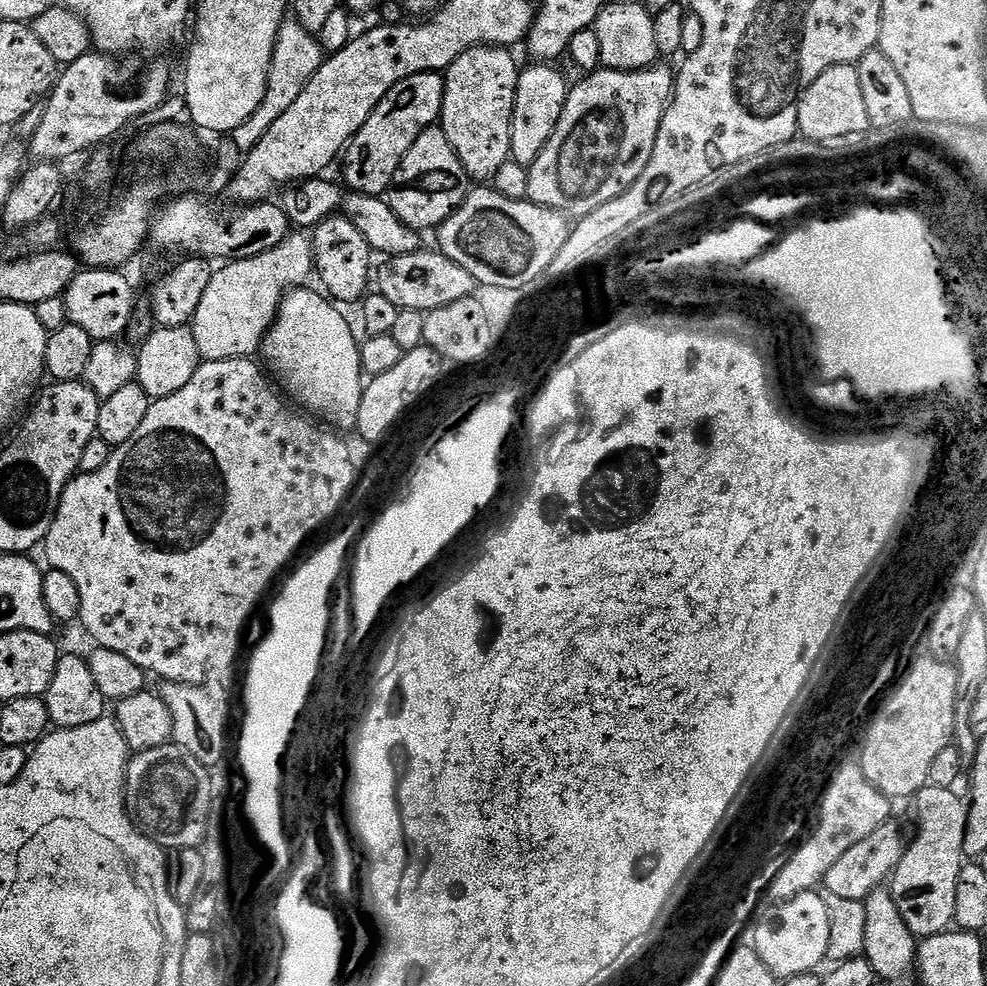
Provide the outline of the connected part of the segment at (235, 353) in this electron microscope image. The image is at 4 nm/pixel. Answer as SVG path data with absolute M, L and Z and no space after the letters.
M300 230L293 231L281 244L274 246L274 250L217 267L210 278L210 286L206 286L206 294L202 294L202 302L198 302L198 310L193 314L190 325L194 342L198 342L201 361L255 357L261 351L264 335L276 322L276 312L285 295L294 288L307 285L308 276L310 280L313 272L312 241Z

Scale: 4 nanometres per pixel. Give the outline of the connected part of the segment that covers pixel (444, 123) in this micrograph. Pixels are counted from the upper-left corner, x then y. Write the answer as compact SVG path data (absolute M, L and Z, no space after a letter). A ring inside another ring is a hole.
M471 48L457 58L447 72L443 73L444 97L442 110L438 121L443 128L450 146L454 146L454 154L464 167L464 175L476 182L490 182L498 169L511 157L510 150L510 122L514 114L514 94L518 86L521 69L516 68L513 53L507 48Z

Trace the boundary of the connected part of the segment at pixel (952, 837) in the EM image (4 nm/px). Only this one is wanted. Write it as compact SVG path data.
M926 786L921 792L917 792L914 799L911 801L912 804L912 816L916 819L916 837L913 835L908 842L908 849L904 852L904 857L895 872L892 874L892 879L890 881L890 891L892 897L894 898L894 906L898 906L898 914L902 916L902 922L906 925L909 930L912 931L914 935L918 938L923 938L925 936L936 936L939 932L947 932L953 927L954 924L954 889L957 885L958 874L960 873L961 864L965 863L966 857L963 852L964 845L964 834L965 828L968 825L968 809L966 807L966 800L959 796L959 791L953 790L951 788L933 788L931 786Z

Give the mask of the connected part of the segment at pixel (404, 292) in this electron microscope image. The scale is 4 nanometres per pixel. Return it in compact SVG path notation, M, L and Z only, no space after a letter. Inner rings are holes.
M421 250L414 254L389 256L380 268L379 295L390 298L393 309L418 310L433 312L442 306L450 306L450 302L458 302L462 298L473 295L478 285L473 276L466 274L460 266L450 262L439 250Z

